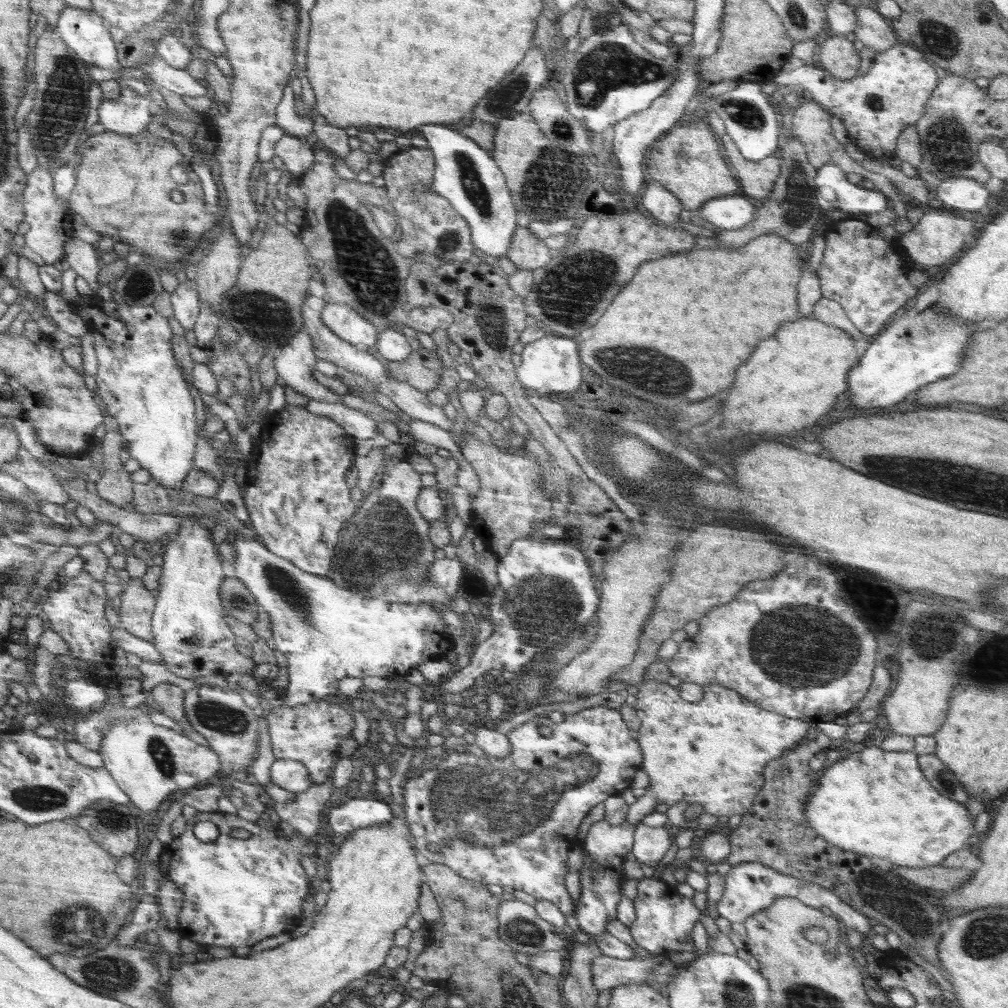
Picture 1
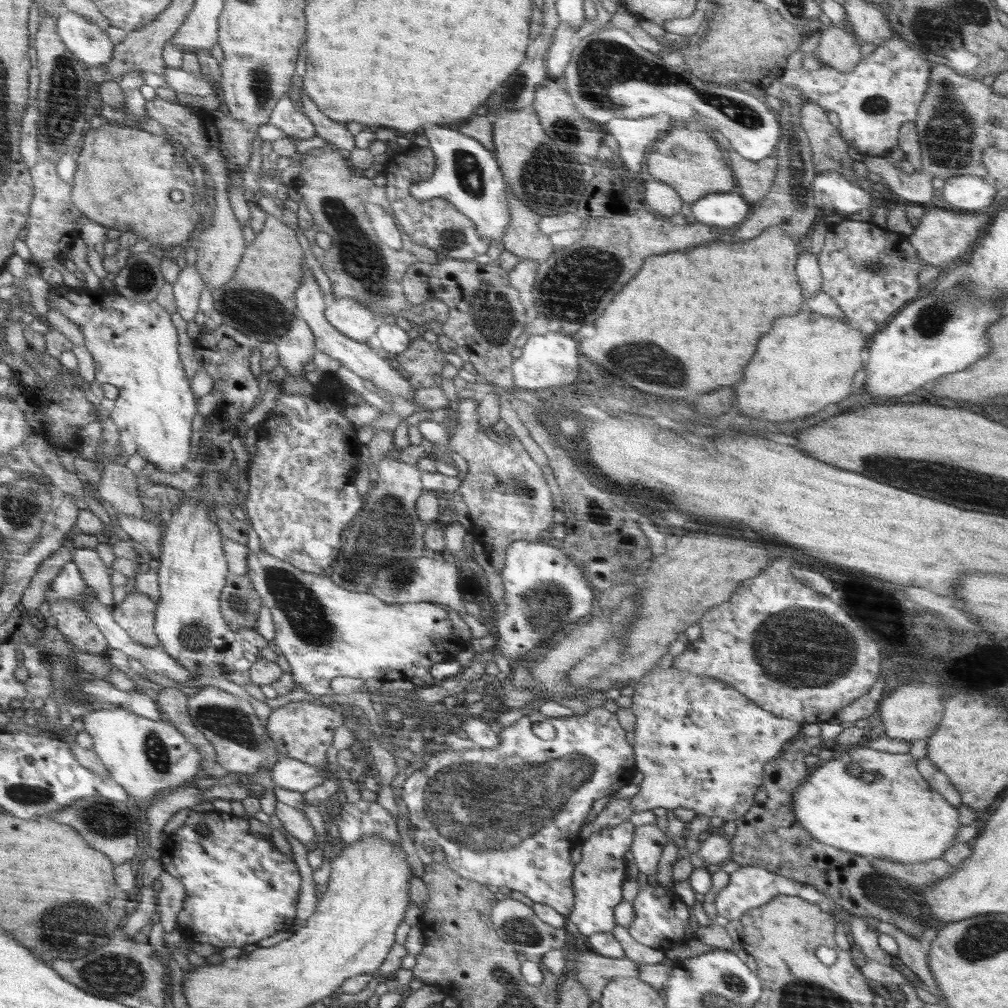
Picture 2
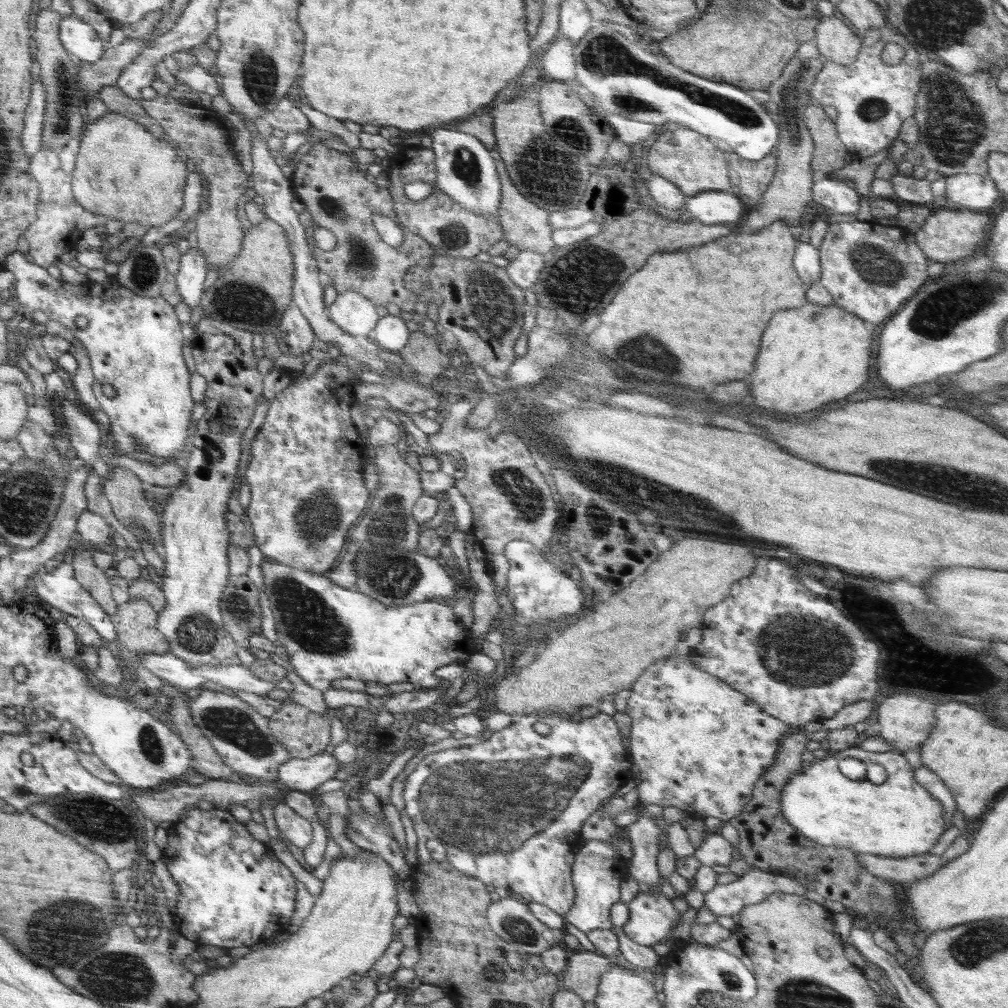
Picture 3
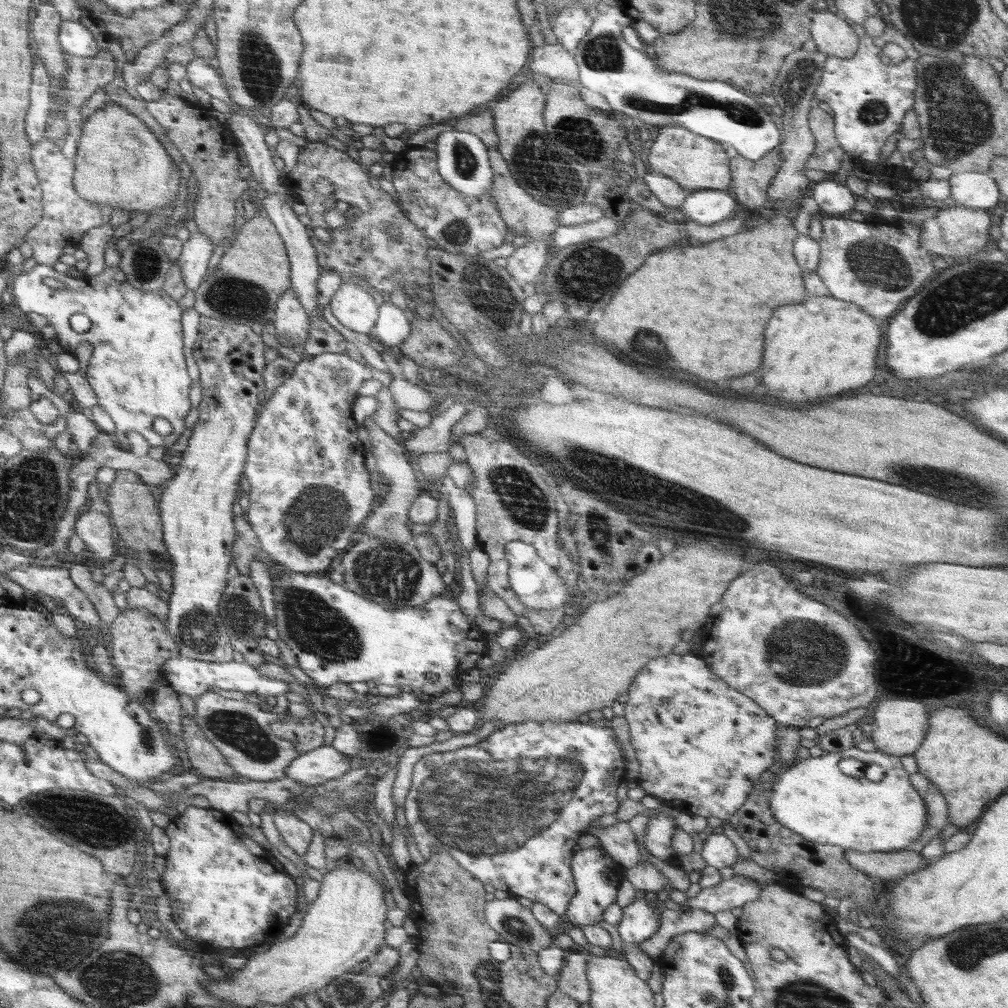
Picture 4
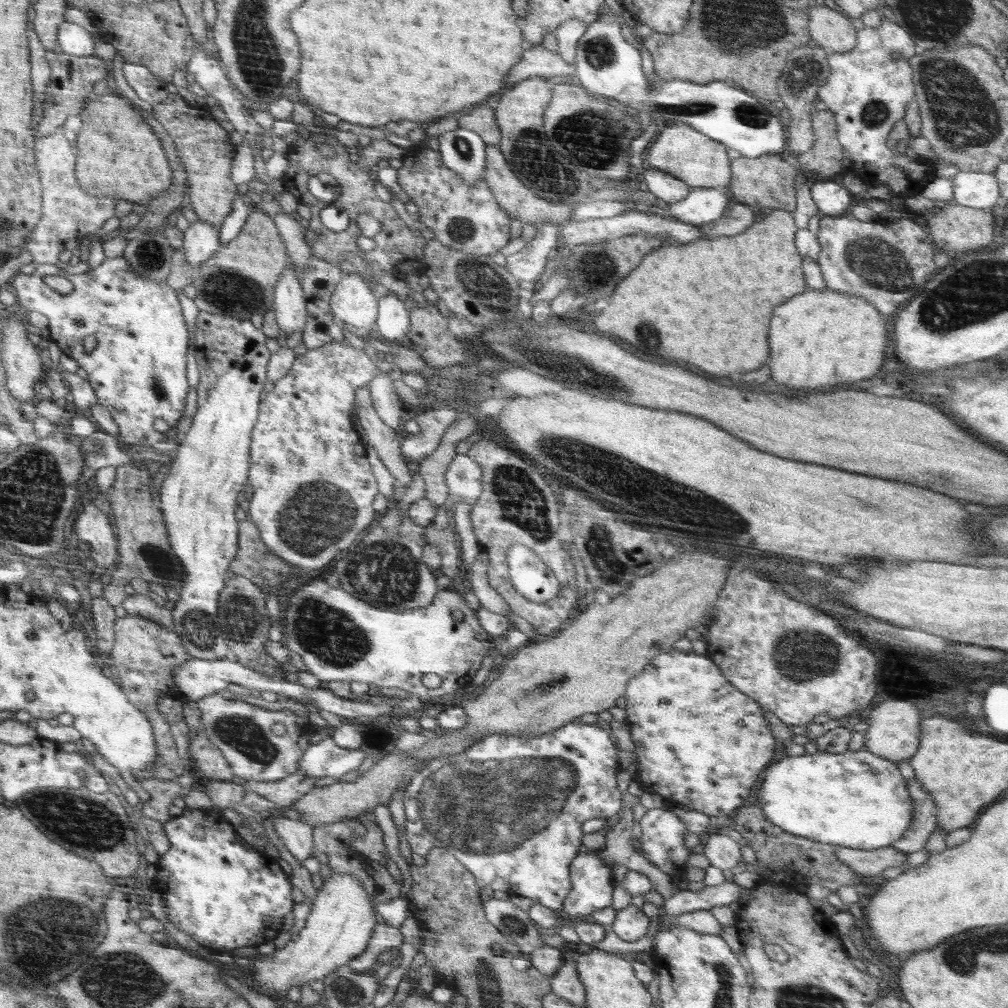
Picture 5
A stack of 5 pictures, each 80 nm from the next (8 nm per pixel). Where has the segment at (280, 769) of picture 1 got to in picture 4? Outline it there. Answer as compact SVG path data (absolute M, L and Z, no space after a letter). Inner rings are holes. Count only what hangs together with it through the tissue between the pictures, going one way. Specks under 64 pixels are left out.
M322 745L292 760L286 768L285 776L305 784L312 792L318 786L322 787L323 782L350 771L353 758L336 751L333 745Z

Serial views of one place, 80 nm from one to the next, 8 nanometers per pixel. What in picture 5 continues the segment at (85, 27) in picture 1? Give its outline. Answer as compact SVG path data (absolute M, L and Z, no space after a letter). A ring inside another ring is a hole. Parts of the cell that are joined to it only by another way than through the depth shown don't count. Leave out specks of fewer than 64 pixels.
M65 21L57 34L57 46L64 54L87 57L94 54L94 37L88 29Z

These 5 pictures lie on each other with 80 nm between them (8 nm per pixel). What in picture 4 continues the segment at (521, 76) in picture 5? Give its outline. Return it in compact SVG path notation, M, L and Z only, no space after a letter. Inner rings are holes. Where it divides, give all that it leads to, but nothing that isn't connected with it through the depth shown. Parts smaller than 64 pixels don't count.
M560 43L545 45L536 48L530 56L528 70L531 74L538 72L553 80L563 80L565 82L577 82L579 70L573 53L568 52Z

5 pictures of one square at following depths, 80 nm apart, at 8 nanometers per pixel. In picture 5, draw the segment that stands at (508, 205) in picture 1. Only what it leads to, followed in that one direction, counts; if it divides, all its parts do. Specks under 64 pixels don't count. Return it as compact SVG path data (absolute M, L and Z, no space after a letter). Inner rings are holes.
M457 127L456 130L445 132L437 137L439 142L439 152L442 156L442 161L454 172L460 173L461 180L465 182L475 182L479 178L483 179L485 174L485 164L488 162L488 155L485 150L488 146L479 133L471 131L467 128Z

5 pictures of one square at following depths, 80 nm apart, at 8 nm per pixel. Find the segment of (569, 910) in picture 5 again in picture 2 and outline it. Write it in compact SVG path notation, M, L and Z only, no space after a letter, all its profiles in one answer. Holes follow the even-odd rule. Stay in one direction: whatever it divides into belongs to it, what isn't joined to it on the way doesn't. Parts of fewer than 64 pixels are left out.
M630 821L624 822L615 828L606 828L604 830L595 830L596 834L592 834L590 838L581 843L581 859L574 871L574 892L577 893L577 904L573 907L573 911L567 917L578 927L582 936L588 938L597 932L611 932L615 927L614 909L615 906L623 901L622 882L631 874L630 862L626 856L629 854L633 840L633 832L635 827Z

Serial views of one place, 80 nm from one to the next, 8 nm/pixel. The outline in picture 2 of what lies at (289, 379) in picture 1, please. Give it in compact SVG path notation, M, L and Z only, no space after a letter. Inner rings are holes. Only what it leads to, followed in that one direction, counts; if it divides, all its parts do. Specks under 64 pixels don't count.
M298 317L291 322L289 332L282 340L277 341L277 352L280 365L290 376L308 378L303 369L314 359L315 338L304 319Z

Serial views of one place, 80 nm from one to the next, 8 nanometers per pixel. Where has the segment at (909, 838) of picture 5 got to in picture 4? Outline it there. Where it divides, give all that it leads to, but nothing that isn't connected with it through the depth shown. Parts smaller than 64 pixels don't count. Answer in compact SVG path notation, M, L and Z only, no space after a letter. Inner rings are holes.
M924 774L909 776L914 788L923 798L924 807L927 808L927 825L921 832L919 839L912 843L908 849L919 852L927 846L944 826L948 826L948 805L944 795L934 783Z

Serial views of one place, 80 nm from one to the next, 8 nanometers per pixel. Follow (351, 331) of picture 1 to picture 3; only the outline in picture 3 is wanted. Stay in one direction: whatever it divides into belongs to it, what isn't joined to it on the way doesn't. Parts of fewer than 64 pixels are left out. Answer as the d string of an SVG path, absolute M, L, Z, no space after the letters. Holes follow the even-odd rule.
M354 290L338 294L334 303L327 306L329 319L354 337L368 337L379 323L372 303L365 294Z

